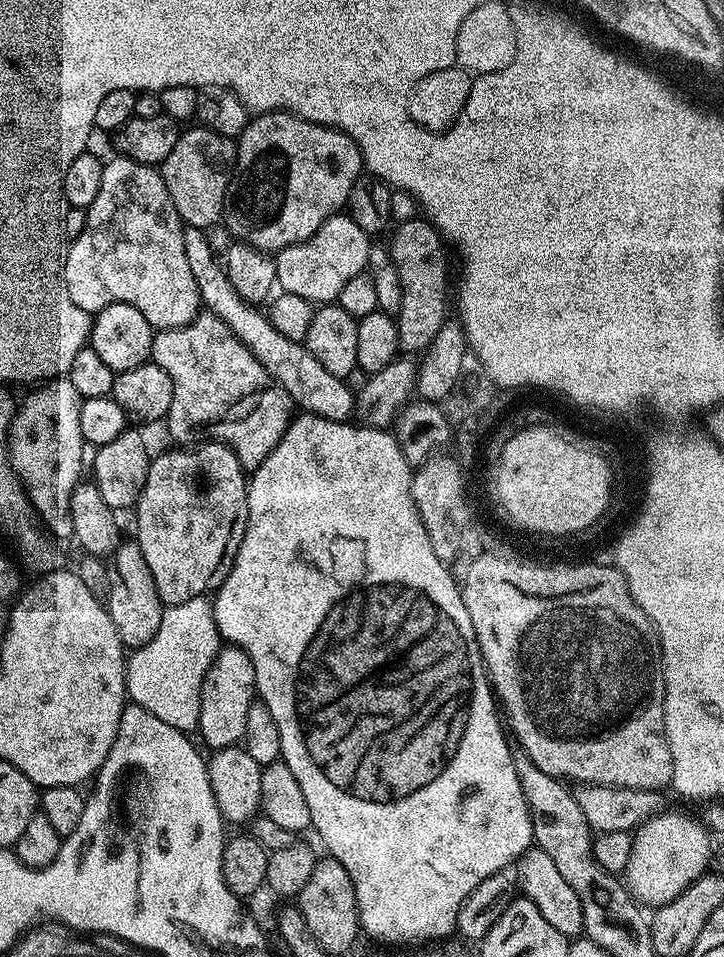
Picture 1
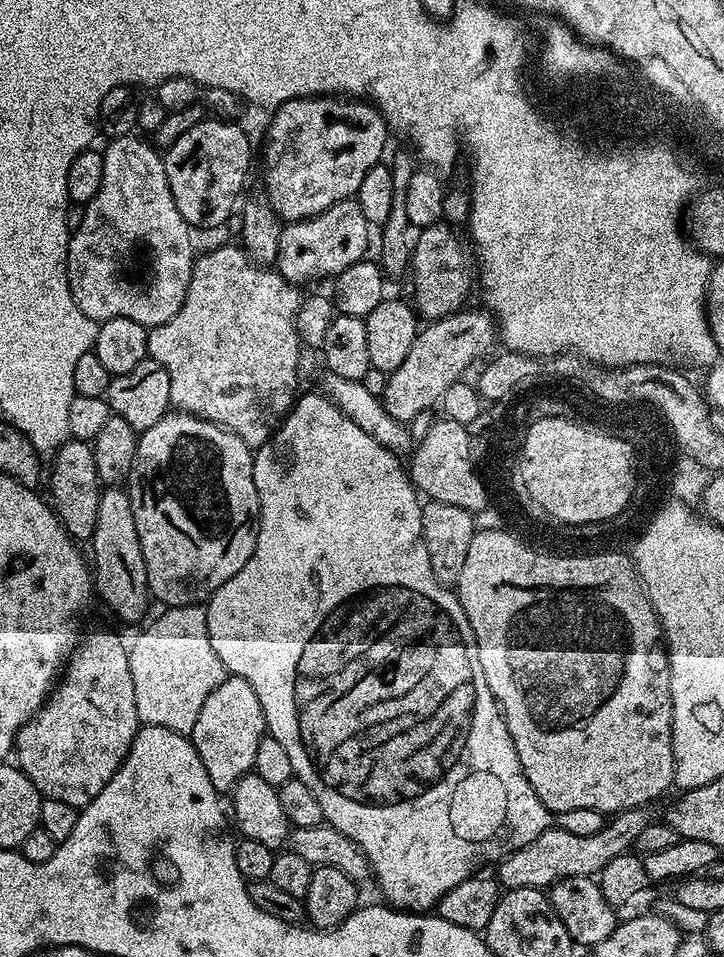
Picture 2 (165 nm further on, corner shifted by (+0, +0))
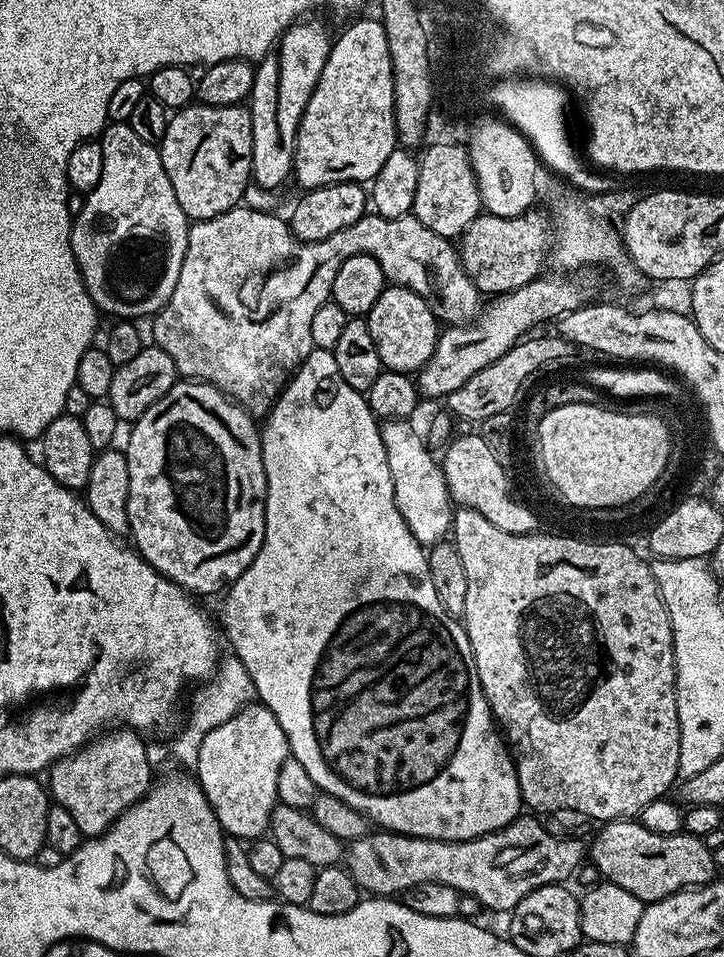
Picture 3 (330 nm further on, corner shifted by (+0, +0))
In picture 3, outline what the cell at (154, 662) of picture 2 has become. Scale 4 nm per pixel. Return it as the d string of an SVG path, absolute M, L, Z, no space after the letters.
M235 654L226 656L219 661L218 671L212 679L203 686L197 687L200 689L197 690L196 697L192 700L192 709L188 712L188 721L185 722L184 729L180 733L177 731L171 737L173 738L172 756L180 764L195 766L198 762L198 749L206 739L206 734L210 734L214 726L222 726L222 722L234 718L234 714L238 714L256 700L256 687L250 674L246 674L246 666L242 666L242 662Z

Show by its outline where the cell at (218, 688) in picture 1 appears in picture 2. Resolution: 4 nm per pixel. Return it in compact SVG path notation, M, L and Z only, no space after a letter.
M228 674L217 688L210 690L210 698L206 698L198 713L190 739L194 750L198 750L198 758L202 758L202 766L206 766L206 774L210 774L210 782L217 792L228 794L247 772L252 771L254 753L264 735L264 715L254 686L250 686L246 678Z

